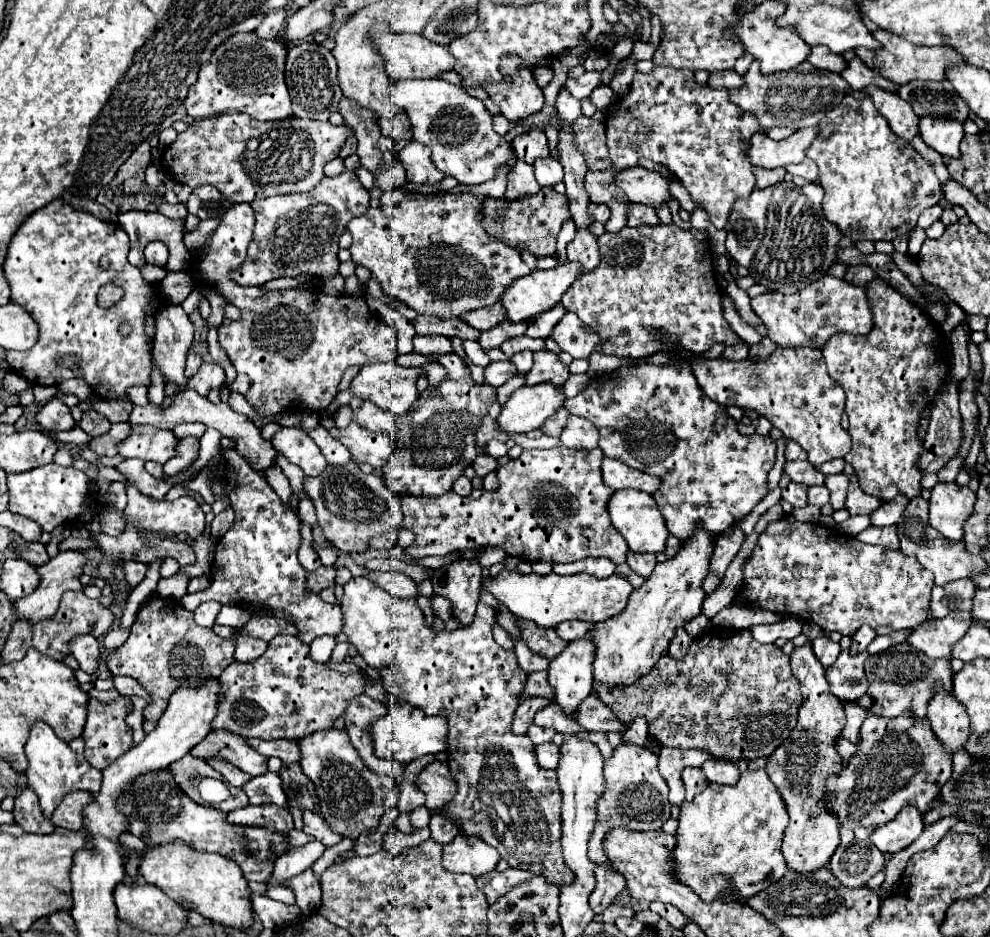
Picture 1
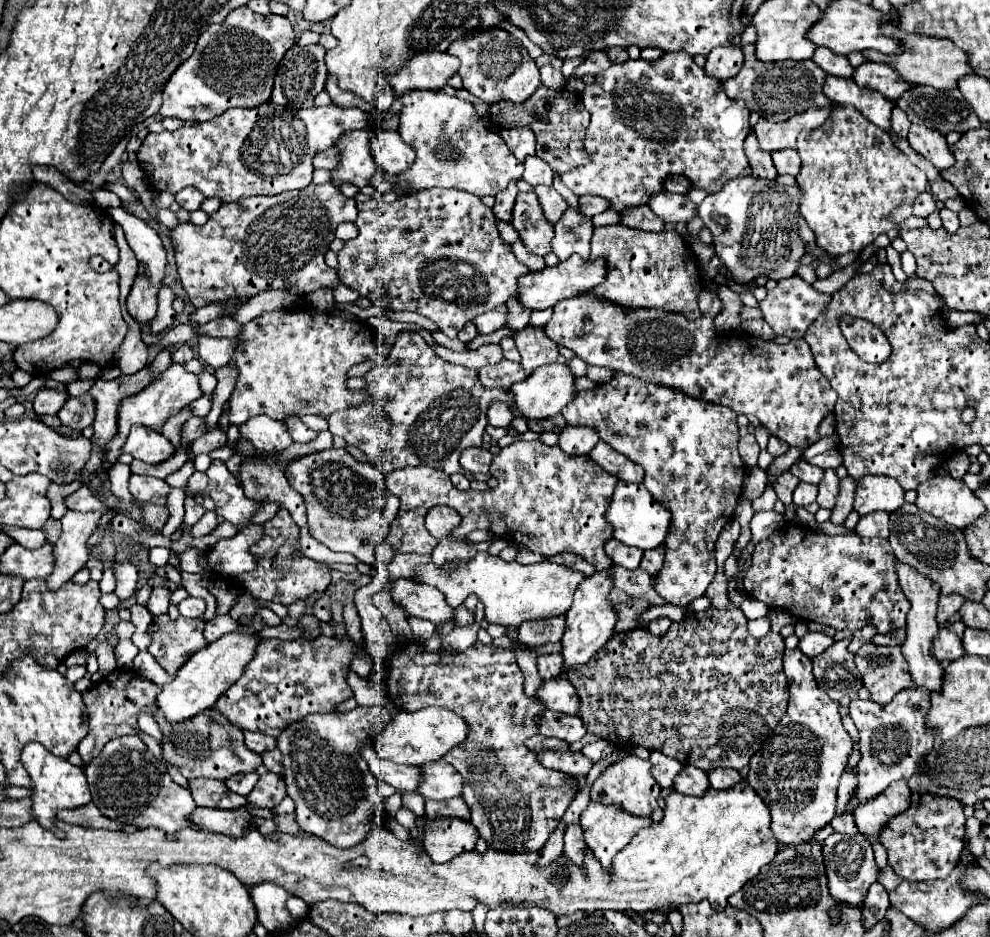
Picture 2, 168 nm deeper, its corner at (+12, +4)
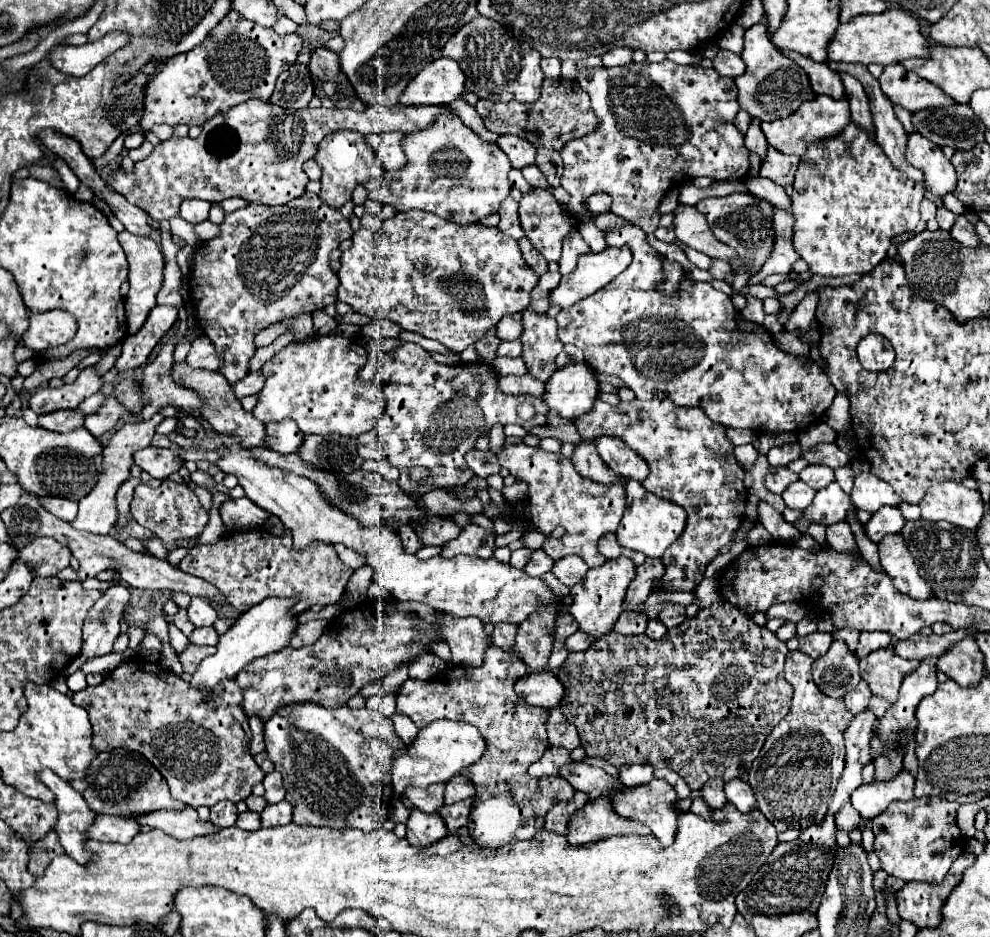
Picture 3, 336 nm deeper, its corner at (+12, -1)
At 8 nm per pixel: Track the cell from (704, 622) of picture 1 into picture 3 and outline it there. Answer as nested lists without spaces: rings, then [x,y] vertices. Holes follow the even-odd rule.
[[[624,611],[624,615],[620,615],[620,619],[616,621],[616,633],[622,635],[640,635],[646,629],[646,615],[636,613],[636,611]]]

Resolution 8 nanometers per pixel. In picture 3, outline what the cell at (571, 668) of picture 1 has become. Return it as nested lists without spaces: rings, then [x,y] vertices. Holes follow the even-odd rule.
[[[610,559],[600,567],[588,569],[588,573],[584,575],[584,579],[572,587],[572,607],[570,613],[572,617],[578,621],[580,631],[584,631],[586,635],[590,635],[594,641],[600,639],[602,635],[610,633],[614,629],[616,619],[622,613],[622,601],[626,595],[626,589],[630,585],[630,581],[636,577],[636,565],[630,559]]]

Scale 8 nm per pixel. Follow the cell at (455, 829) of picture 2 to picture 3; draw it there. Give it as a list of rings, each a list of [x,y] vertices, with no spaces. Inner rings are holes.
[[[412,809],[406,827],[406,839],[414,847],[428,847],[430,843],[448,835],[448,829],[438,815],[426,815],[420,809]]]

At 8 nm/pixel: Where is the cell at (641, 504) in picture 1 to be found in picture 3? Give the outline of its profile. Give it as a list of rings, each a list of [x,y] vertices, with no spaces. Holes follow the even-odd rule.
[[[628,481],[626,485],[626,511],[616,531],[618,543],[622,547],[642,551],[648,557],[662,557],[662,553],[682,535],[686,527],[686,511],[666,499],[648,493],[640,481]]]

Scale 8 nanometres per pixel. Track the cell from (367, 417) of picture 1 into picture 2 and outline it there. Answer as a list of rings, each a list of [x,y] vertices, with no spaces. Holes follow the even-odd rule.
[[[414,330],[398,332],[390,356],[382,362],[382,366],[376,366],[374,370],[364,374],[364,382],[366,384],[362,392],[368,396],[366,402],[356,406],[356,410],[338,410],[336,414],[330,414],[328,424],[332,434],[342,436],[348,444],[354,444],[356,448],[360,448],[366,454],[368,462],[376,466],[378,470],[382,470],[384,474],[398,468],[420,466],[420,464],[432,466],[436,470],[444,470],[446,474],[464,472],[458,458],[464,448],[482,444],[482,436],[486,430],[488,404],[492,404],[494,400],[508,402],[508,406],[512,408],[516,416],[512,396],[508,392],[498,388],[492,388],[492,390],[484,388],[478,380],[476,370],[442,360],[426,344],[422,334]]]

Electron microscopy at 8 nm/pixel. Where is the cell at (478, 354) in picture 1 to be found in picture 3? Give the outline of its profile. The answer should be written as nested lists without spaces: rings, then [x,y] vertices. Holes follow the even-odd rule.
[[[406,211],[384,221],[378,233],[368,229],[356,231],[352,241],[354,245],[340,257],[338,301],[350,305],[356,313],[372,319],[390,319],[404,331],[436,339],[454,353],[462,353],[466,347],[478,343],[504,315],[522,313],[538,283],[538,273],[524,261],[518,241],[500,233],[496,227],[484,227],[480,223],[456,225],[426,211]]]

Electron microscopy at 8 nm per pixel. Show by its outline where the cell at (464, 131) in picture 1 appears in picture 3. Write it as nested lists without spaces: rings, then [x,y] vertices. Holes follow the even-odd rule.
[[[440,115],[438,121],[432,123],[430,127],[406,135],[404,147],[406,147],[408,165],[404,165],[400,171],[388,171],[384,175],[386,197],[382,197],[382,203],[394,207],[396,211],[422,209],[422,211],[436,213],[444,219],[452,219],[458,225],[468,225],[468,223],[478,223],[484,217],[496,213],[500,203],[510,195],[508,171],[512,169],[512,165],[508,163],[504,151],[496,147],[496,143],[484,143],[456,115]]]

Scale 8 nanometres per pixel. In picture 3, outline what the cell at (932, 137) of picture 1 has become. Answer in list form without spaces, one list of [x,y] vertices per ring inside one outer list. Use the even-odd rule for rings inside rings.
[[[912,133],[908,139],[906,161],[924,173],[924,187],[938,199],[944,199],[956,189],[956,171],[952,163],[942,155],[936,143],[924,139],[920,133]]]

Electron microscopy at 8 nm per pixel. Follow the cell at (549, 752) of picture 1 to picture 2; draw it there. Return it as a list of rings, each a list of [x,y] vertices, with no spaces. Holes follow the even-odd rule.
[[[544,750],[544,754],[536,754],[538,762],[544,768],[568,772],[568,774],[588,774],[592,768],[592,762],[582,752],[558,752],[558,750]]]

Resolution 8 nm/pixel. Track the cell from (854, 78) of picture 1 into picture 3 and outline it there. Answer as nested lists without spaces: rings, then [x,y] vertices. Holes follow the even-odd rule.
[[[902,65],[884,67],[880,85],[894,105],[902,105],[910,113],[934,107],[952,107],[952,103],[956,103],[938,85],[922,79],[912,71],[906,71]]]

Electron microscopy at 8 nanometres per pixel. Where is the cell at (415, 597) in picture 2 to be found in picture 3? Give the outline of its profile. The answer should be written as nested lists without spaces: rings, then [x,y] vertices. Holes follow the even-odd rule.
[[[444,615],[440,619],[440,631],[450,645],[456,665],[480,667],[484,663],[484,651],[492,645],[492,637],[484,631],[480,619],[452,619],[452,615]]]

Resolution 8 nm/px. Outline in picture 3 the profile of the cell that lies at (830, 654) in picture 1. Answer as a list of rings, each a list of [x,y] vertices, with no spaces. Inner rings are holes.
[[[814,631],[806,637],[798,637],[800,639],[800,651],[804,651],[806,655],[810,655],[812,659],[822,657],[828,647],[832,645],[832,635],[828,631]]]

